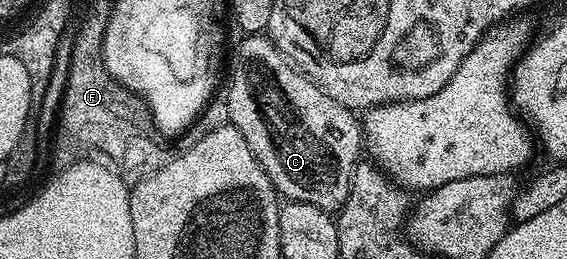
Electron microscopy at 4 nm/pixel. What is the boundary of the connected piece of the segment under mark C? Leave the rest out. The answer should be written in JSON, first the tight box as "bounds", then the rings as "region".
{"bounds":[224,34,364,212],"region":[[[251,34],[243,37],[241,40],[243,42],[239,44],[238,51],[234,54],[234,71],[230,74],[230,91],[225,91],[224,94],[228,108],[230,109],[230,122],[241,132],[244,140],[248,140],[248,148],[252,148],[252,152],[256,156],[258,163],[262,166],[263,172],[272,180],[275,190],[278,191],[283,199],[292,202],[303,202],[304,204],[316,204],[316,208],[327,212],[337,212],[341,210],[344,203],[348,200],[352,176],[360,161],[360,155],[358,155],[358,153],[363,153],[364,150],[364,135],[355,111],[349,110],[346,106],[341,106],[336,100],[332,100],[332,96],[328,96],[328,92],[324,92],[312,79],[306,77],[305,74],[301,74],[300,71],[278,51],[276,44],[268,36]]]}

